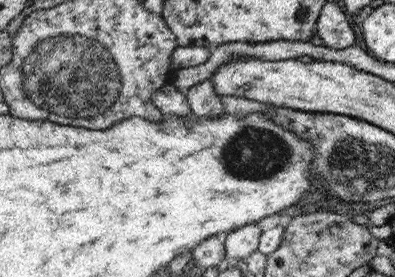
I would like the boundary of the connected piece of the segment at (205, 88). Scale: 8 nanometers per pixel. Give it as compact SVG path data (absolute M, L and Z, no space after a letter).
M206 79L185 91L190 111L198 117L217 117L223 113L220 95L215 93L213 82Z

